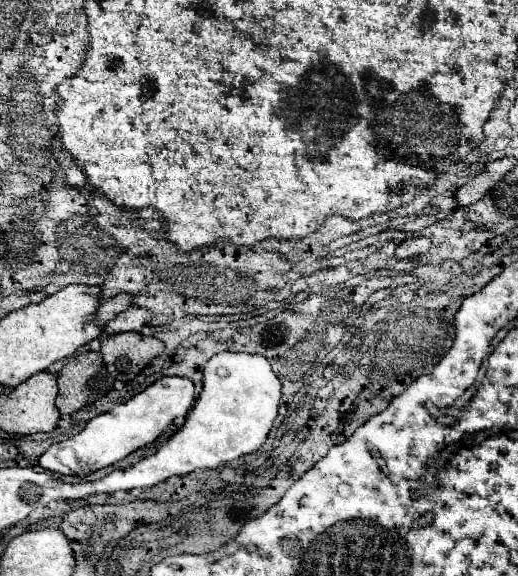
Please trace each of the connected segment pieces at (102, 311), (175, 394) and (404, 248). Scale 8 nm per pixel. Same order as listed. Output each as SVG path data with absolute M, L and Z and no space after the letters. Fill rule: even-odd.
M117 294L117 296L113 296L113 298L109 298L109 300L103 300L103 302L99 304L97 314L93 316L93 320L95 320L97 326L105 326L109 320L113 320L117 314L125 312L129 306L131 306L131 296L127 296L127 294Z
M165 376L145 388L141 394L133 396L129 402L115 406L113 410L95 416L87 422L87 426L73 438L53 444L41 458L39 464L45 470L57 474L89 474L111 466L141 446L147 446L157 440L161 432L165 432L177 416L185 416L187 410L195 402L195 388L193 382L187 378Z
M415 236L415 238L403 240L403 242L395 248L395 256L397 256L399 260L403 260L403 258L413 258L413 256L425 254L429 248L431 248L431 240L429 240L429 238Z

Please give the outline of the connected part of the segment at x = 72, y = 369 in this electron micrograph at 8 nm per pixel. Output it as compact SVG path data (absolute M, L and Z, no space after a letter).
M81 352L71 358L57 374L59 396L57 408L61 414L75 414L83 406L97 402L113 390L113 378L105 370L101 352Z

